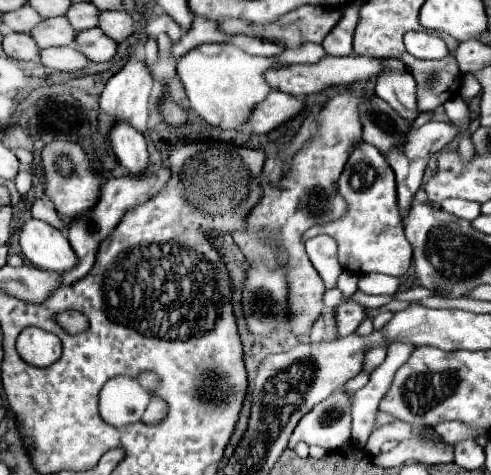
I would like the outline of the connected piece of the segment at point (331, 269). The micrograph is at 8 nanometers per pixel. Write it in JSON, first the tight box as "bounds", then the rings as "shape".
{"bounds":[307,236,343,289],"shape":[[[315,236],[307,244],[307,254],[319,276],[323,278],[326,289],[336,287],[343,268],[337,258],[337,243],[329,236]]]}

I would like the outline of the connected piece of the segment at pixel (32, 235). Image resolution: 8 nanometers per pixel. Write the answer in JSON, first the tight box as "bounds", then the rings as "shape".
{"bounds":[19,218,77,272],"shape":[[[29,218],[19,232],[19,242],[25,258],[39,268],[67,272],[77,264],[71,244],[61,230],[43,220]]]}

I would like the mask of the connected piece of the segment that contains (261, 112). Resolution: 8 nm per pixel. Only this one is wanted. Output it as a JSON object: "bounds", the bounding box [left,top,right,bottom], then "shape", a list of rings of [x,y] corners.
{"bounds":[245,90,305,134],"shape":[[[271,90],[263,102],[253,106],[253,110],[245,122],[245,128],[255,134],[267,134],[269,130],[277,128],[279,124],[295,118],[303,110],[303,106],[305,104],[301,100],[297,100],[295,96]]]}

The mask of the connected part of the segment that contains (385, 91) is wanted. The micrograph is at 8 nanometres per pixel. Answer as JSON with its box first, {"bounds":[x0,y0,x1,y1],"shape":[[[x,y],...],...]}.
{"bounds":[375,70,417,122],"shape":[[[383,70],[377,78],[375,94],[389,102],[393,110],[399,112],[399,116],[413,122],[417,118],[415,110],[415,80],[409,72],[403,70]]]}

